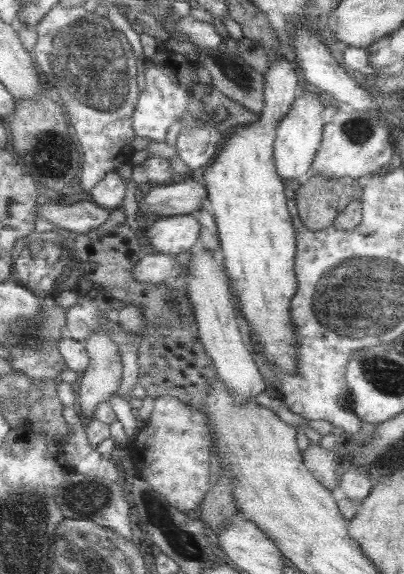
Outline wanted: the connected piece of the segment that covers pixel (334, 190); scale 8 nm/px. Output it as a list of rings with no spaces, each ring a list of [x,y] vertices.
[[[309,175],[301,181],[299,191],[293,195],[303,229],[321,231],[331,227],[335,217],[347,203],[359,201],[361,185],[355,179],[327,179]]]

